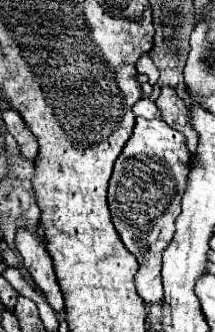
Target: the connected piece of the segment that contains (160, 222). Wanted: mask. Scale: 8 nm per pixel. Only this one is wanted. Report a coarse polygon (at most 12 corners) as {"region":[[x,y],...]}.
{"region":[[136,118],[108,206],[140,264],[136,290],[164,300],[190,156],[162,118]]}

